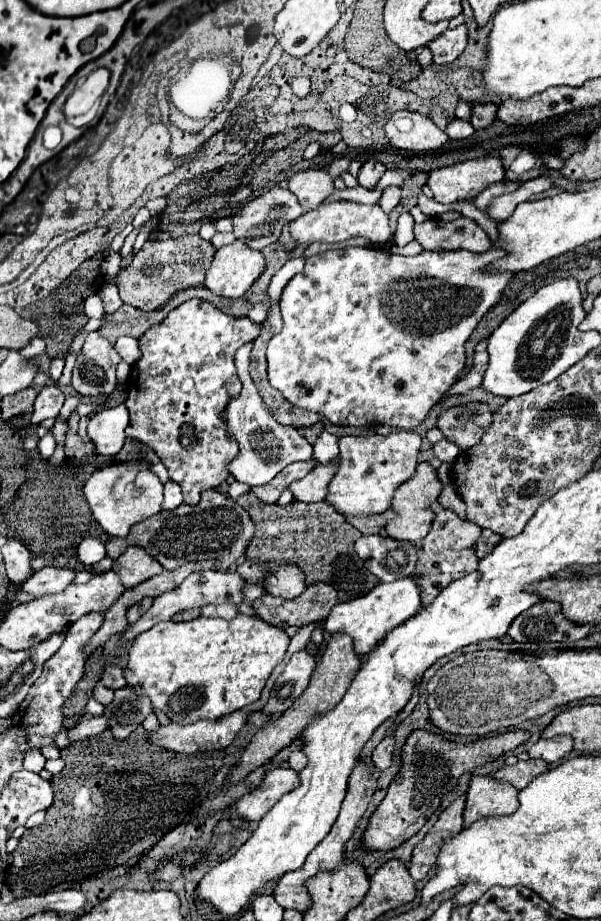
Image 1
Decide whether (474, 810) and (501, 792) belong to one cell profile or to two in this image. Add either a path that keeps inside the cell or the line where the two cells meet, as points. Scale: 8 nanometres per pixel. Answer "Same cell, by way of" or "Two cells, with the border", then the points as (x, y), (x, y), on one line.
Same cell, by way of (480, 802)

